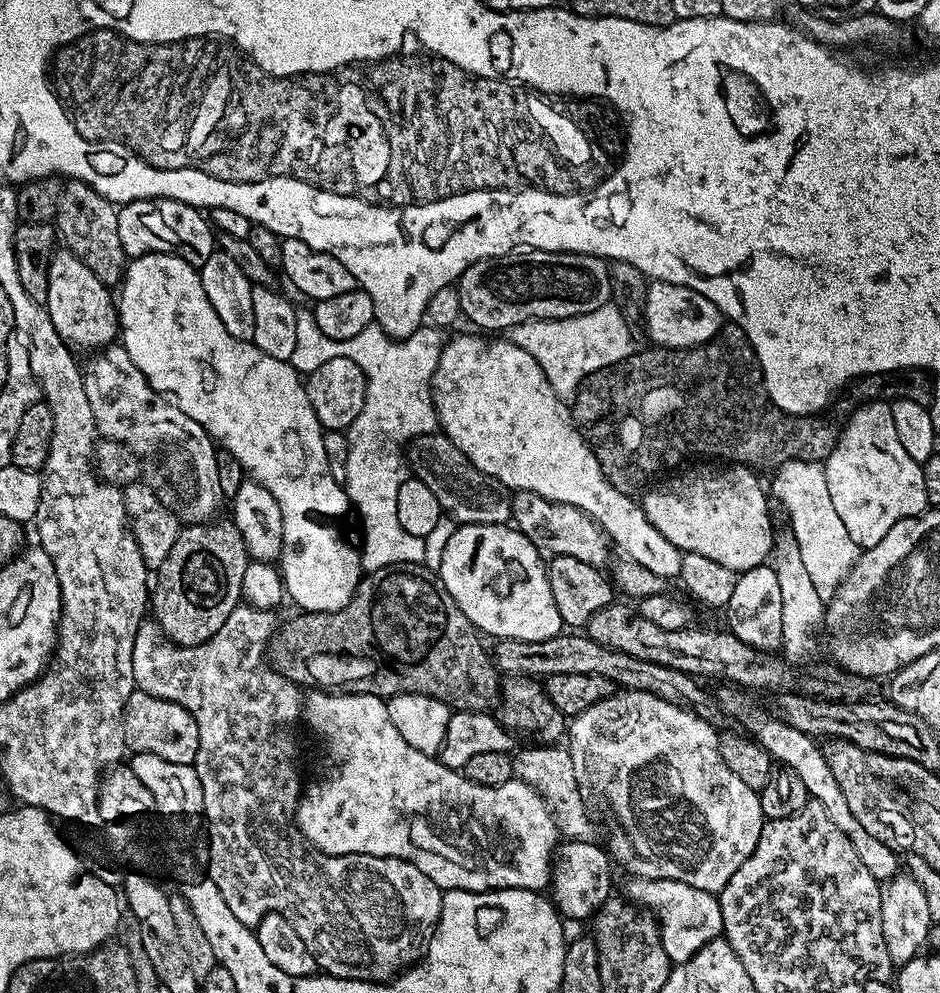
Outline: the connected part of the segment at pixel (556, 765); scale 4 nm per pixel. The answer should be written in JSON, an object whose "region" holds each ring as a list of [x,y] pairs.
{"region":[[[556,744],[535,746],[536,748],[524,748],[512,756],[512,770],[515,779],[526,782],[546,802],[546,806],[552,811],[552,817],[556,819],[557,829],[565,832],[568,840],[595,841],[596,828],[592,825],[592,816],[584,805],[585,793],[580,787],[576,777],[576,767],[571,751],[567,747],[560,748]]]}

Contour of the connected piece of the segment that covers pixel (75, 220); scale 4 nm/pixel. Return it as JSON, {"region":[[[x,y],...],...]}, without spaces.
{"region":[[[68,180],[60,190],[54,227],[59,239],[64,239],[63,247],[86,262],[86,266],[94,270],[94,278],[109,286],[119,285],[123,281],[126,257],[118,238],[118,208],[111,200],[98,194],[98,190],[86,182]]]}

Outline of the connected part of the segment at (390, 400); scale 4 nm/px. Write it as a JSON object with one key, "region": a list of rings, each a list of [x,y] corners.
{"region":[[[311,311],[299,313],[298,338],[302,345],[302,356],[312,360],[313,365],[326,362],[335,356],[350,358],[362,371],[364,379],[368,381],[366,402],[362,412],[358,414],[351,426],[345,431],[348,442],[348,457],[346,459],[346,474],[342,481],[349,503],[358,510],[363,522],[364,536],[360,545],[361,567],[365,571],[384,569],[388,565],[419,564],[425,558],[425,537],[404,531],[397,518],[398,490],[402,482],[409,479],[409,471],[403,458],[404,447],[418,436],[430,436],[437,431],[436,404],[432,400],[432,375],[440,361],[440,355],[446,343],[446,336],[439,328],[421,326],[417,332],[410,334],[404,340],[394,340],[380,329],[380,325],[373,322],[349,340],[326,340],[320,335],[316,325],[312,323]]]}

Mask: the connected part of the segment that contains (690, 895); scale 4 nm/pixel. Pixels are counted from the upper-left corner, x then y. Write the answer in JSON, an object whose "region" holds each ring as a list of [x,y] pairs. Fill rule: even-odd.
{"region":[[[631,877],[626,884],[625,897],[635,905],[646,902],[651,913],[656,914],[660,930],[660,941],[668,959],[673,963],[684,963],[709,941],[717,939],[724,929],[719,897],[712,892],[700,890],[674,879],[650,879]]]}

